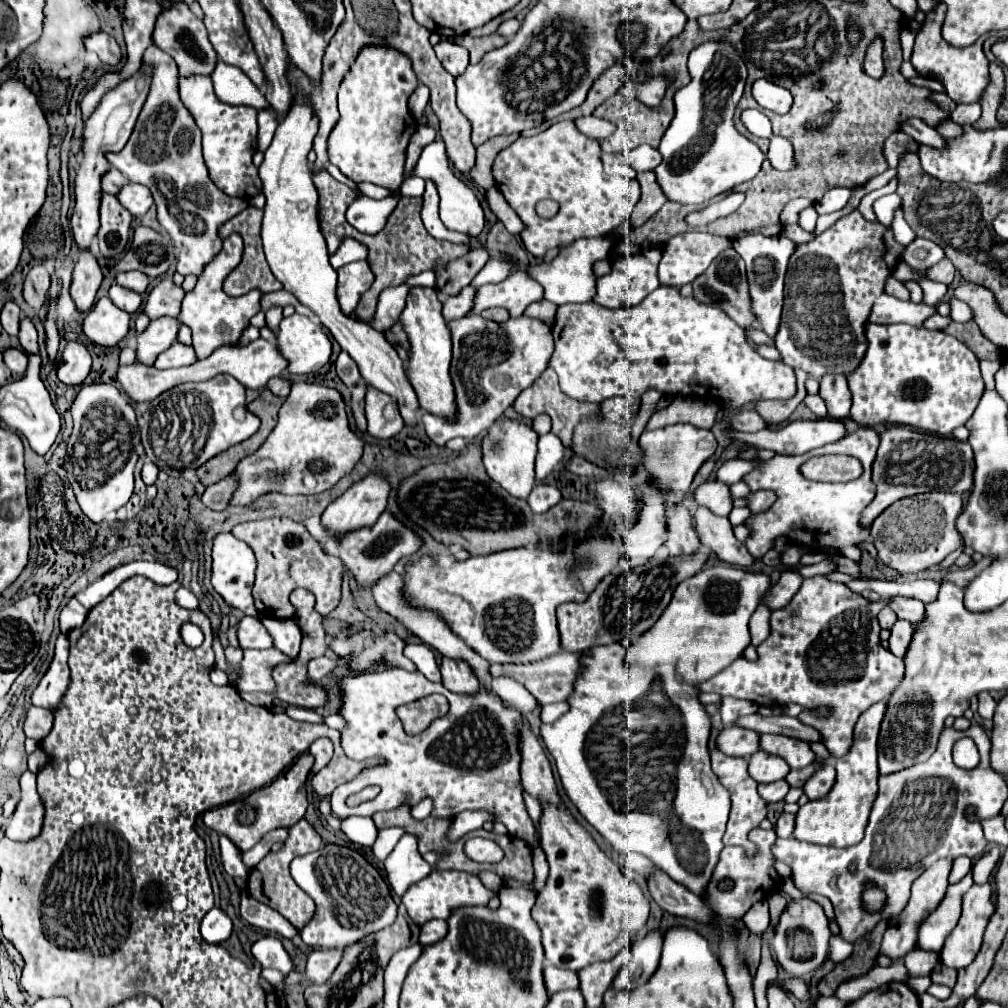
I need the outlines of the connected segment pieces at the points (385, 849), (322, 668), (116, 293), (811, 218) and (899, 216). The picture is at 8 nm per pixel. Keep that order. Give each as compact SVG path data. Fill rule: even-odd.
M384 828L384 830L380 830L378 840L374 842L374 848L372 848L374 856L378 860L386 860L386 856L392 852L392 848L396 846L396 842L400 840L402 834L404 834L402 828ZM394 830L396 830L396 834L394 834Z
M314 658L308 662L308 668L310 668L312 680L322 680L326 674L330 674L336 668L336 662L332 662L328 658Z
M112 284L108 296L110 296L110 300L112 300L120 310L124 310L124 312L128 312L128 314L138 312L138 308L140 308L140 304L142 304L142 296L140 296L138 292L128 290L128 288L124 288L124 286L118 286L118 284Z
M814 206L806 208L806 210L800 214L800 226L802 226L806 232L814 232L814 230L816 230L816 220L818 220L818 214L816 214Z
M903 210L896 211L896 218L894 218L894 222L892 222L892 230L894 230L894 238L896 238L896 242L900 242L900 244L904 244L904 246L908 246L914 238L916 238L916 234L910 230L910 226L904 222Z

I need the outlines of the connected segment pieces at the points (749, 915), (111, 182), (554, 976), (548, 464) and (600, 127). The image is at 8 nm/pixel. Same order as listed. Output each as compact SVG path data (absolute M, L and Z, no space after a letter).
M762 900L762 902L756 902L744 916L744 924L750 932L754 934L762 934L768 924L770 924L770 916L768 916L768 902Z
M110 168L110 172L102 178L102 190L112 196L118 196L120 188L126 184L128 184L128 178L122 172L118 172L116 168Z
M550 962L544 964L544 982L550 994L560 992L560 990L568 990L568 988L578 988L580 980L578 980L578 972L572 970L562 970L552 966Z
M548 432L538 440L538 456L536 456L536 480L544 480L552 468L564 458L564 444L556 434Z
M584 116L584 118L578 118L576 120L576 126L578 130L586 136L586 138L592 138L592 140L608 140L612 134L614 134L614 124L608 122L608 120L600 120L596 116Z

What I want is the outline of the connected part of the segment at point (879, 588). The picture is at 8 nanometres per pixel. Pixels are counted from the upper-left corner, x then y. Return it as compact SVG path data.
M853 580L845 584L854 592L860 594L864 589L871 589L878 592L882 598L886 596L910 596L920 598L924 604L930 604L938 596L940 584L934 580L914 580L914 582L888 582L888 580Z

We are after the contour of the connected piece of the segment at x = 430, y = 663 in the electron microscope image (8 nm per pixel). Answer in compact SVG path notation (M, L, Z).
M408 644L404 648L404 654L416 664L416 668L430 680L430 682L440 682L442 676L440 676L440 668L436 664L436 658L434 654L424 646L424 644Z

